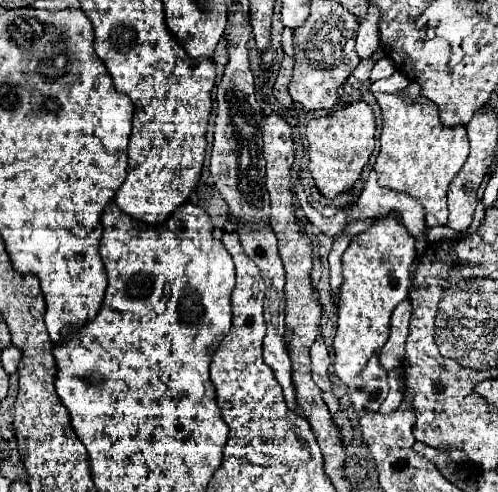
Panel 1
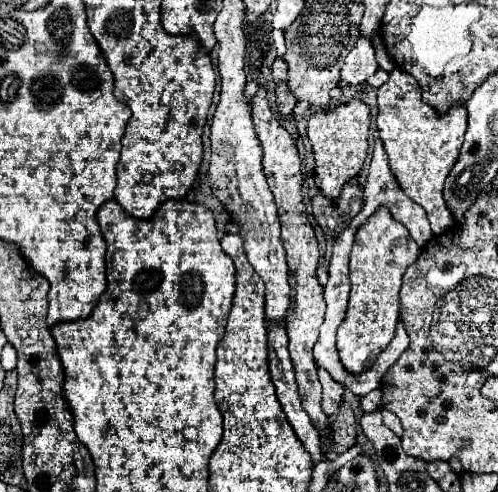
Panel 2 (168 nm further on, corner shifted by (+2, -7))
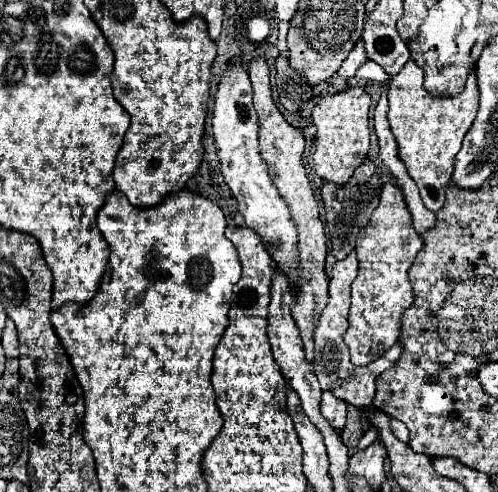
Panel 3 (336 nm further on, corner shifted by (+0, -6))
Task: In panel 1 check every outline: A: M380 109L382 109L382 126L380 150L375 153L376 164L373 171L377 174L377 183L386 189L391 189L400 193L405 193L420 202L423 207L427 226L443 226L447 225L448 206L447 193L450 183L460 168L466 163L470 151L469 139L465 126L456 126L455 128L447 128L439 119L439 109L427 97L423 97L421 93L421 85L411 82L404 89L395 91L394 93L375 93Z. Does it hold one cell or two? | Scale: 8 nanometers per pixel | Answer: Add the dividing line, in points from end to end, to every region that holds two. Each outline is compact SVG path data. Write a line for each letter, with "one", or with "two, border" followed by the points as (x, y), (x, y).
A: one

